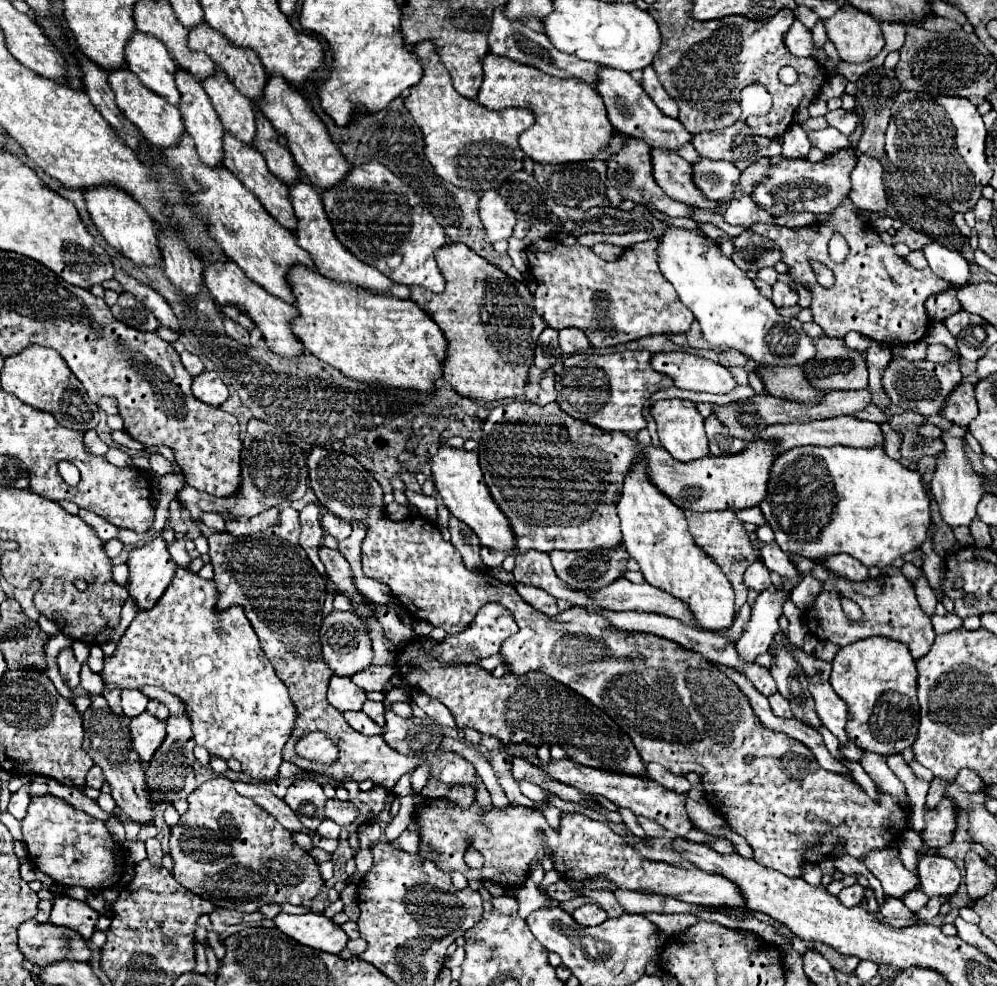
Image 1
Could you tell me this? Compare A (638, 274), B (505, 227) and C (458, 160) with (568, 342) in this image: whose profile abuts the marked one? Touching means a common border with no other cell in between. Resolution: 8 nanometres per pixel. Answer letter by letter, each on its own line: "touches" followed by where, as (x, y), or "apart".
A: touches (577, 329)
B: apart
C: apart

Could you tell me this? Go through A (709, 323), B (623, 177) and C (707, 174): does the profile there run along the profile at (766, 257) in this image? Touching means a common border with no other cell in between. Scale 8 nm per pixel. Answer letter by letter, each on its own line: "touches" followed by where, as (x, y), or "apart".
A: touches (737, 266)
B: touches (741, 232)
C: apart

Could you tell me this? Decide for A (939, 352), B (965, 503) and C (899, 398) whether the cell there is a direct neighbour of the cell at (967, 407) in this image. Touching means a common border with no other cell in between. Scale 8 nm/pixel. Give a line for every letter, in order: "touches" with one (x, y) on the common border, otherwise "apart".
A: apart
B: touches (960, 424)
C: touches (947, 396)

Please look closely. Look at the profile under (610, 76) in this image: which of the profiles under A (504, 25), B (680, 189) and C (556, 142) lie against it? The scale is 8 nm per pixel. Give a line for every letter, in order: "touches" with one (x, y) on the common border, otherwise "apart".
A: touches (596, 75)
B: touches (665, 147)
C: touches (604, 108)

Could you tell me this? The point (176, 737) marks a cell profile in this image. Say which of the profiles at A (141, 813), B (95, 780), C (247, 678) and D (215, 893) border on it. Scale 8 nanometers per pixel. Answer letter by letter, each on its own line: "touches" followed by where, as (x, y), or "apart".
A: touches (148, 785)
B: apart
C: touches (191, 727)
D: touches (193, 790)

